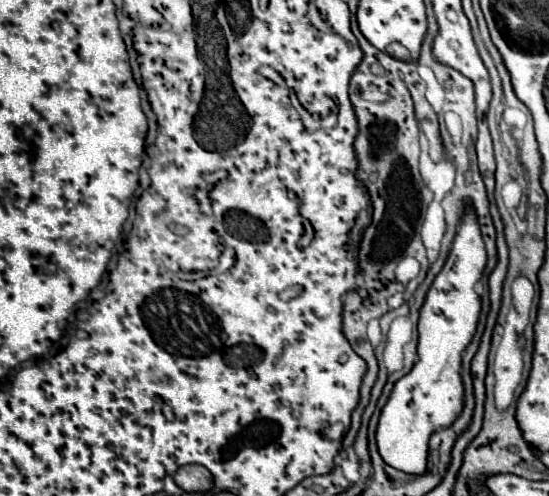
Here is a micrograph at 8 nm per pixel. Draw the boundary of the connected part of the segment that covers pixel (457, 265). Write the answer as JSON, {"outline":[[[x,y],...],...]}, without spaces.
{"outline":[[[465,213],[459,231],[455,235],[451,253],[445,267],[435,277],[427,299],[419,315],[419,361],[413,369],[401,377],[387,405],[381,411],[377,427],[377,447],[383,461],[407,475],[425,475],[429,453],[429,437],[439,427],[449,427],[463,411],[463,381],[461,381],[461,355],[471,343],[479,313],[481,297],[475,293],[475,285],[483,275],[487,253],[479,233],[479,225],[473,213]]]}

